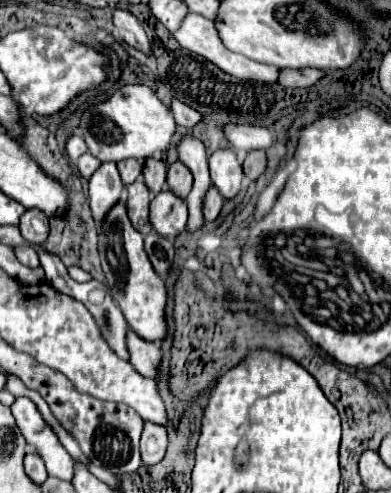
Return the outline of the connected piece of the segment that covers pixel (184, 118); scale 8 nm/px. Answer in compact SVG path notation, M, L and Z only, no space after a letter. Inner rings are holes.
M178 100L172 102L172 112L174 112L174 118L176 118L178 126L184 126L186 130L192 130L202 120L200 112L196 112L194 108L190 108L190 106L186 106Z

